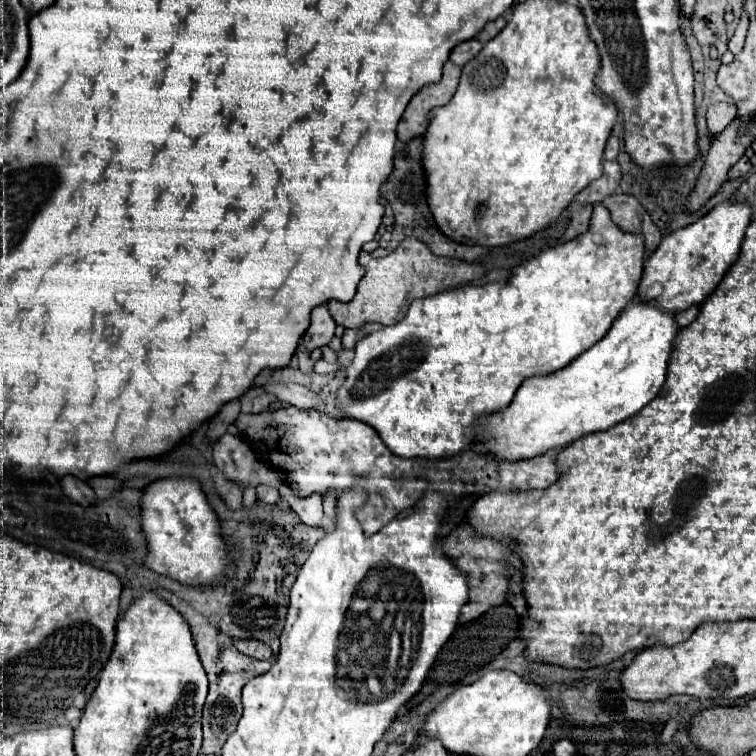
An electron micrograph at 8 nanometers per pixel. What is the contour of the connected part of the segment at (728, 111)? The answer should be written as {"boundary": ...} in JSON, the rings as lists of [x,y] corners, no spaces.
{"boundary":[[[720,102],[720,104],[714,104],[708,108],[708,130],[714,134],[714,132],[722,132],[730,120],[734,120],[736,116],[736,108],[734,104],[726,104],[726,102]]]}

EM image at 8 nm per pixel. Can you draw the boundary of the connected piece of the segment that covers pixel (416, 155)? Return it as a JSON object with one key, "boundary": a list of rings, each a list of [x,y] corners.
{"boundary":[[[414,138],[408,146],[406,146],[406,156],[396,154],[394,160],[394,170],[390,174],[390,178],[386,180],[384,188],[382,188],[382,196],[392,204],[394,210],[394,232],[392,232],[392,242],[388,244],[388,248],[378,248],[372,252],[374,258],[378,256],[386,256],[390,254],[396,246],[400,238],[418,238],[422,242],[426,242],[434,254],[438,256],[448,256],[448,258],[460,258],[460,260],[468,260],[468,262],[476,262],[480,258],[484,258],[488,254],[488,248],[484,246],[466,246],[466,244],[458,244],[452,238],[448,238],[444,232],[440,232],[440,228],[434,222],[434,216],[430,212],[430,206],[426,202],[426,172],[422,168],[422,138]]]}

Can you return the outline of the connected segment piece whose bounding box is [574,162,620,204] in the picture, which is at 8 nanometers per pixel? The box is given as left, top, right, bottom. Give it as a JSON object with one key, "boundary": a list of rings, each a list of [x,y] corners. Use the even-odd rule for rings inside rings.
{"boundary":[[[604,162],[604,172],[592,184],[588,184],[580,194],[576,194],[576,202],[594,204],[602,202],[606,196],[614,194],[620,186],[620,166],[618,162]]]}

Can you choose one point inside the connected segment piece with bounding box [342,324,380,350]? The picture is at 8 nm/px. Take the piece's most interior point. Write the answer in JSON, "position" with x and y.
{"position":[351,336]}

